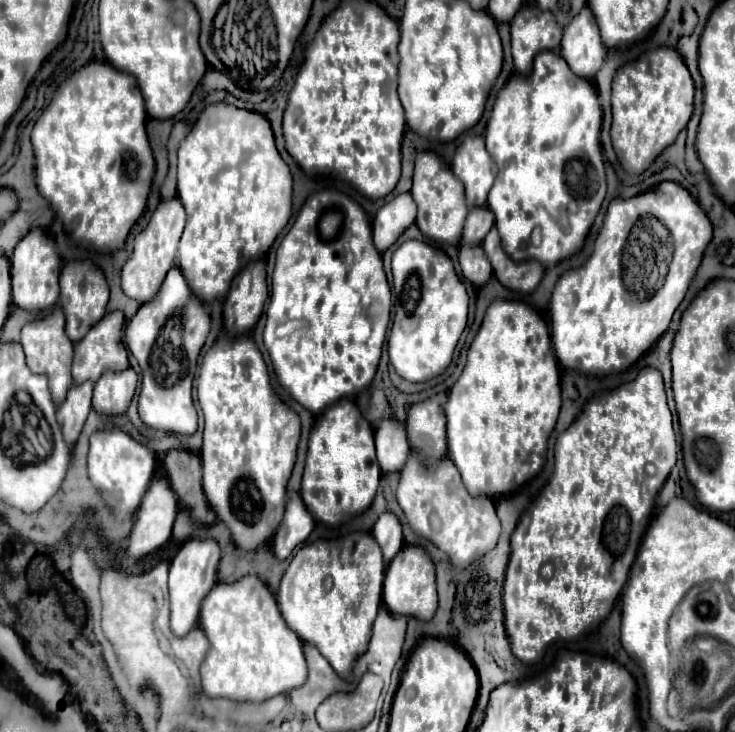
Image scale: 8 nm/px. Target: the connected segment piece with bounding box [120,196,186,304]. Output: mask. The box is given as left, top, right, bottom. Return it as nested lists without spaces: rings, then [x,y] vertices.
[[[174,196],[168,200],[160,200],[148,226],[134,238],[134,250],[130,258],[126,260],[126,264],[122,266],[120,278],[122,278],[122,290],[126,296],[138,300],[140,304],[150,302],[156,296],[166,272],[174,266],[178,240],[182,236],[184,224],[186,224],[186,212],[184,212],[184,204],[180,202],[180,198]]]

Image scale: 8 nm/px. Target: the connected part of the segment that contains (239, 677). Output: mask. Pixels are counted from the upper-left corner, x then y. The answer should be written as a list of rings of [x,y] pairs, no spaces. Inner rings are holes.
[[[256,574],[242,576],[232,584],[218,582],[202,602],[200,628],[210,640],[208,656],[200,668],[202,688],[210,698],[262,702],[276,694],[298,688],[306,682],[306,660],[302,654],[302,640],[296,636],[296,632],[288,628],[272,592]]]

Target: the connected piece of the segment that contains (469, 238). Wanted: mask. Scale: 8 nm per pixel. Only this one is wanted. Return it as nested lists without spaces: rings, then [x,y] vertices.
[[[486,206],[472,208],[468,212],[468,218],[464,222],[464,234],[462,234],[462,244],[476,244],[482,242],[488,230],[494,226],[494,216]]]

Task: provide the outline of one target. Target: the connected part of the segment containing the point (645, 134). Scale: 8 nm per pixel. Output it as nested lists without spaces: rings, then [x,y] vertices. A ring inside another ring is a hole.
[[[660,46],[652,52],[642,54],[638,60],[624,64],[612,82],[612,114],[614,120],[611,124],[611,140],[614,144],[614,152],[620,160],[620,164],[624,166],[624,170],[628,174],[640,174],[644,172],[652,160],[666,148],[670,146],[678,132],[688,124],[690,116],[694,110],[694,80],[688,72],[688,66],[684,62],[684,58],[680,56],[678,50],[668,48],[668,46]]]

